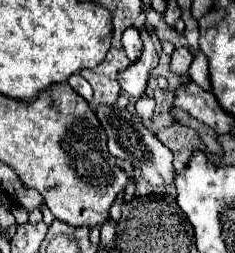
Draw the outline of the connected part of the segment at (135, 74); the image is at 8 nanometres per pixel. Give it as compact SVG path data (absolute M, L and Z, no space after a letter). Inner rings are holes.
M145 26L141 28L141 40L143 40L143 52L141 52L139 60L133 62L127 70L123 70L123 74L119 74L121 88L129 96L135 96L135 98L139 98L145 92L147 78L149 78L151 70L157 66L157 50L155 50L151 34Z

